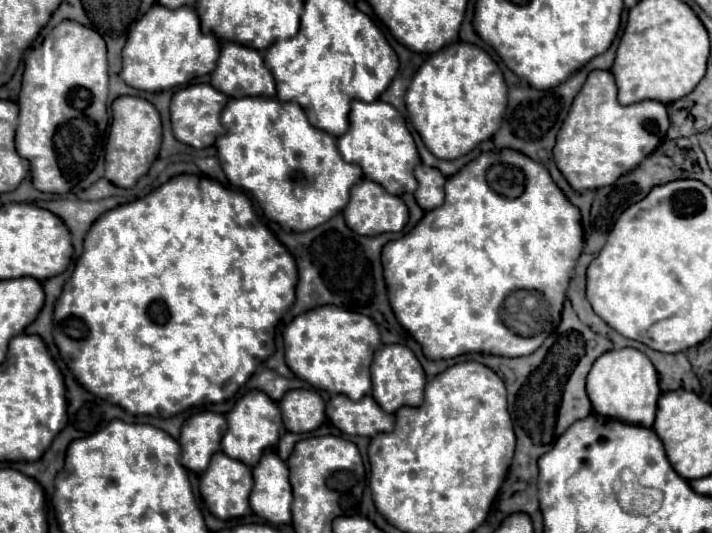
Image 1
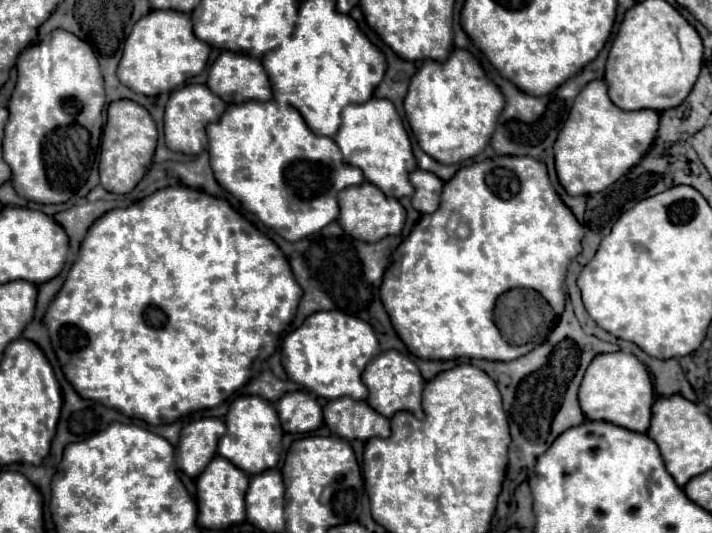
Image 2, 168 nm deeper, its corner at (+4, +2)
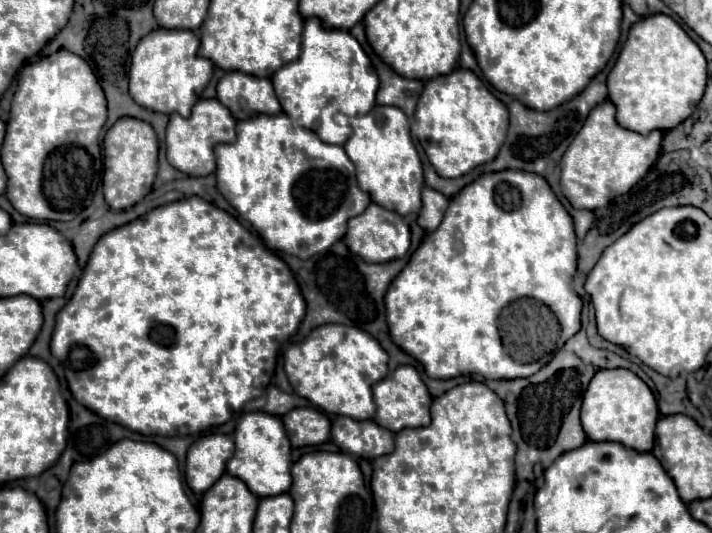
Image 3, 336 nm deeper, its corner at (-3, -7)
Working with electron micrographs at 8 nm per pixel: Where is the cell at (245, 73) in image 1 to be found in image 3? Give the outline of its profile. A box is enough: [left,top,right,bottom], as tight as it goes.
[218,71,280,119]

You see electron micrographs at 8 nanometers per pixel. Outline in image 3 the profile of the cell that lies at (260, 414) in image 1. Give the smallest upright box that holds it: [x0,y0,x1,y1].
[228,411,292,497]

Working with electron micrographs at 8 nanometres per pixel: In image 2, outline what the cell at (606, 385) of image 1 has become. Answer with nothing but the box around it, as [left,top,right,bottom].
[579,352,653,432]

